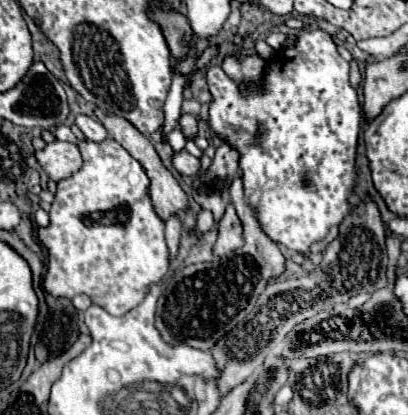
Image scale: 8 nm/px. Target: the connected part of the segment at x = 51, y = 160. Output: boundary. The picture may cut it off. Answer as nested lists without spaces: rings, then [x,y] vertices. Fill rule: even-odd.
[[[54,140],[46,144],[44,150],[36,150],[36,160],[42,166],[42,170],[54,180],[60,182],[64,176],[72,176],[82,168],[82,156],[78,146],[70,142]]]

